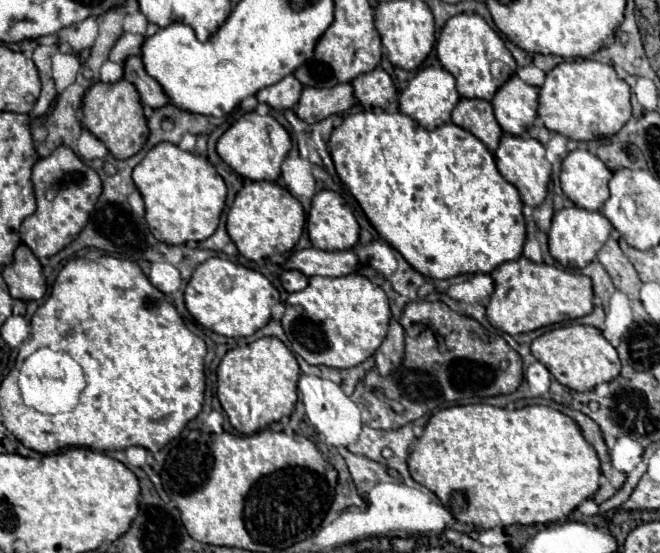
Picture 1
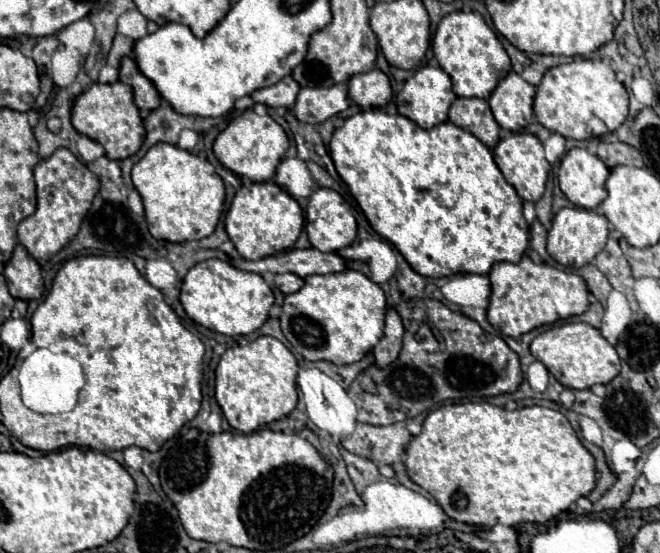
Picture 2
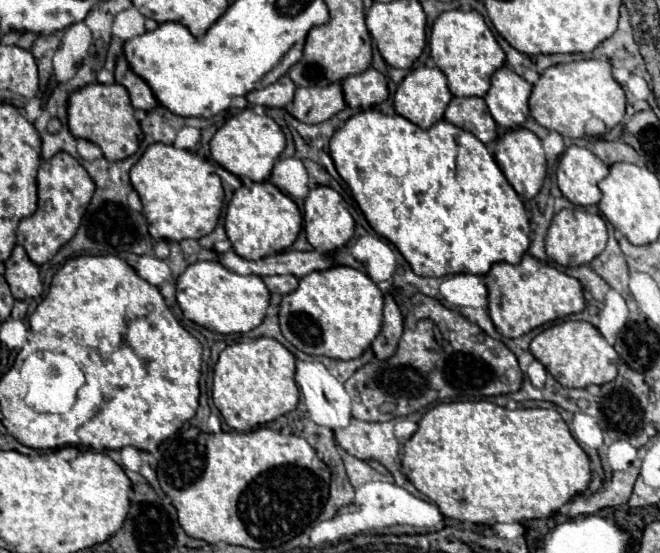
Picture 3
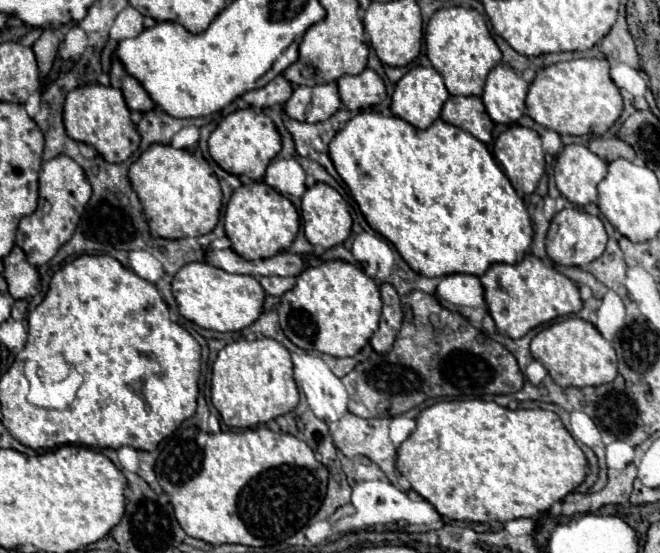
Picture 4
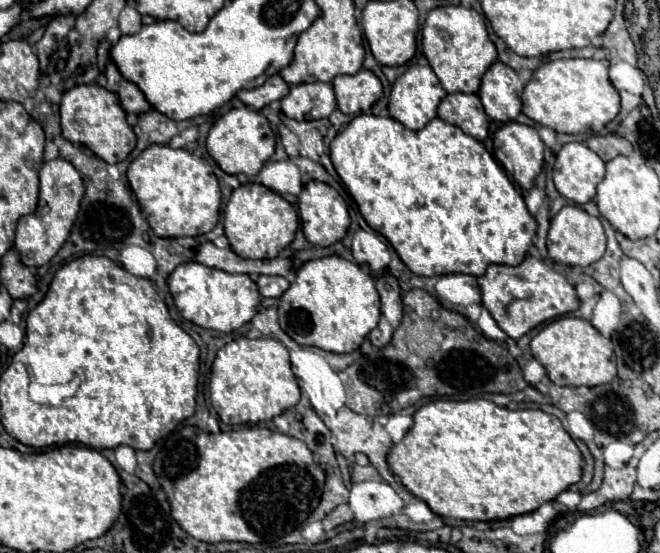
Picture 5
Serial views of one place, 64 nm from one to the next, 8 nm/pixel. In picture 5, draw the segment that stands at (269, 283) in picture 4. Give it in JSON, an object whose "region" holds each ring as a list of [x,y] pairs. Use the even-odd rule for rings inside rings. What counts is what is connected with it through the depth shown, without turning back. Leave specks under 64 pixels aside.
{"region":[[[256,276],[254,282],[262,296],[274,296],[274,298],[282,296],[282,292],[290,286],[290,280],[284,276]]]}

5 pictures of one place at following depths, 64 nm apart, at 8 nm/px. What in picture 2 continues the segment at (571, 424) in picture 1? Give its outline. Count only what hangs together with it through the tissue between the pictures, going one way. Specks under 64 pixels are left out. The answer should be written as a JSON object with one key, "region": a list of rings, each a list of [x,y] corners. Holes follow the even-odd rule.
{"region":[[[488,401],[464,402],[464,404],[446,404],[440,406],[436,410],[432,410],[426,420],[422,422],[422,432],[418,436],[414,436],[410,440],[410,444],[406,446],[406,472],[410,476],[412,482],[416,482],[418,486],[422,486],[440,506],[442,510],[458,520],[458,522],[466,522],[466,524],[476,524],[476,526],[486,526],[492,528],[494,524],[506,524],[506,526],[516,526],[520,522],[546,522],[554,516],[558,516],[560,512],[568,510],[570,504],[574,504],[580,496],[586,496],[594,484],[596,484],[596,468],[594,468],[594,458],[592,454],[580,444],[580,440],[576,438],[570,422],[552,408],[542,408],[542,406],[530,406],[530,408],[517,408],[515,410],[506,410],[504,407],[494,406]]]}

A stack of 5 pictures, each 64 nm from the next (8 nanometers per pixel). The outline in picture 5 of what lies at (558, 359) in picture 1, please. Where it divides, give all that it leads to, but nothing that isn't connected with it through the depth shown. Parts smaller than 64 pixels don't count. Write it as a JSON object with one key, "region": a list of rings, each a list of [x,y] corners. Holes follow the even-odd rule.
{"region":[[[562,316],[544,326],[530,342],[534,358],[546,368],[548,378],[558,386],[600,386],[616,376],[616,364],[612,362],[612,342],[584,318]]]}

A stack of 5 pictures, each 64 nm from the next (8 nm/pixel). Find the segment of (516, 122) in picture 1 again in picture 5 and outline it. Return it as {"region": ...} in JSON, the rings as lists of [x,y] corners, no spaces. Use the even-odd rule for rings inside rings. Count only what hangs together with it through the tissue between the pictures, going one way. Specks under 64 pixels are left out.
{"region":[[[496,60],[486,70],[480,82],[478,96],[484,104],[486,114],[492,120],[508,122],[520,114],[522,90],[524,90],[524,82],[518,78],[518,74],[504,62]]]}

